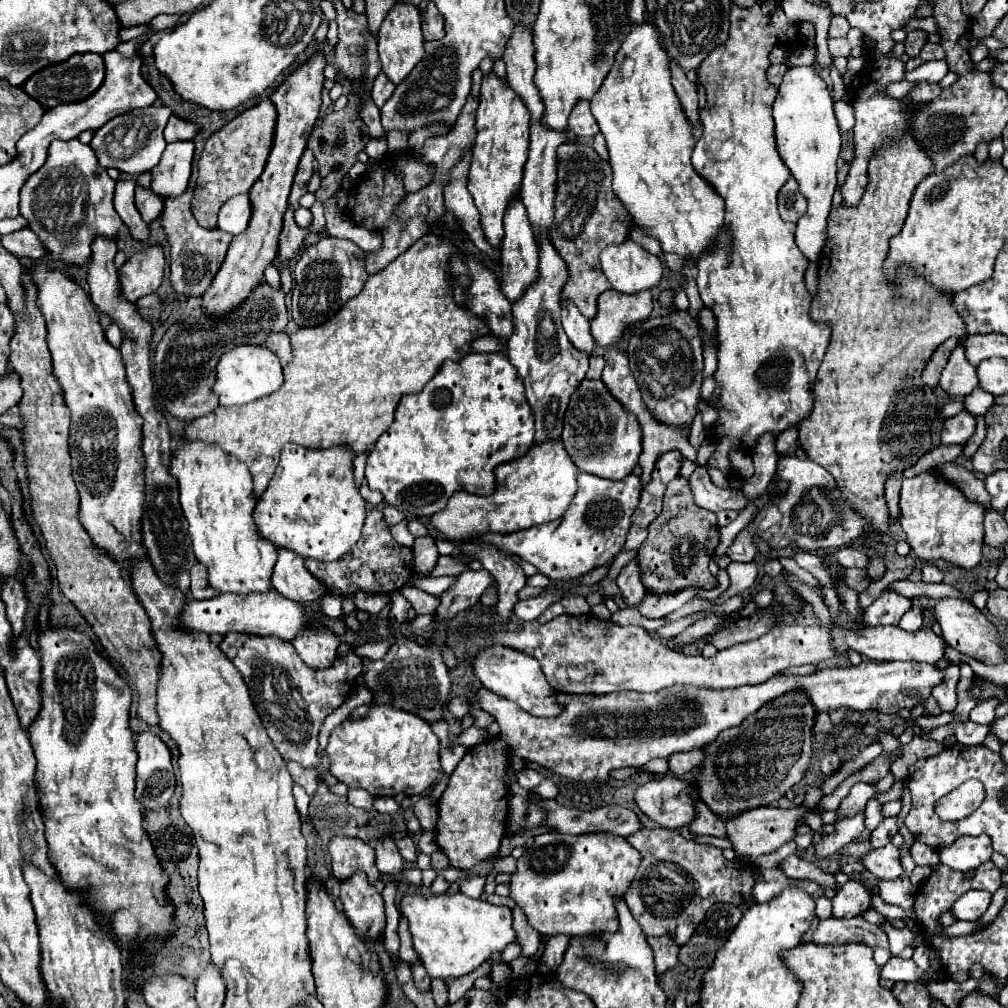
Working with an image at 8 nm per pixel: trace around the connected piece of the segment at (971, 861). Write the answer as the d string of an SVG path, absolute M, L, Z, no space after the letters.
M987 835L979 837L959 837L953 845L939 851L939 859L943 865L957 869L957 871L969 871L979 867L981 863L991 859L991 839Z

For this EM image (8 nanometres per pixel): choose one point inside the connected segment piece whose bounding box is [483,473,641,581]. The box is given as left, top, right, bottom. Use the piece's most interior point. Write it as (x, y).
(592, 531)

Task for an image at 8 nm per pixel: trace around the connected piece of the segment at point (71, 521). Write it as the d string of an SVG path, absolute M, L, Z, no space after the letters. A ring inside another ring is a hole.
M23 271L21 275L25 289L25 311L13 313L15 335L9 343L9 367L21 379L23 397L19 401L21 411L21 445L25 453L25 471L29 479L29 497L35 523L39 525L45 547L55 563L57 581L63 595L79 609L87 619L99 643L107 655L117 661L129 677L131 687L139 693L137 717L151 727L159 727L157 715L157 679L161 675L161 653L157 649L151 621L135 597L131 585L119 573L119 565L97 551L91 537L85 533L77 521L79 495L71 477L71 455L69 455L69 413L63 403L61 385L53 373L51 353L47 349L47 323L37 305L37 285L31 275Z

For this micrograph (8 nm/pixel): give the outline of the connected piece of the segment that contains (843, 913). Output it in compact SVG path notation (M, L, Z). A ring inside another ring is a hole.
M855 873L845 885L837 889L833 897L833 915L837 919L851 919L871 907L873 891L865 885L863 873Z

